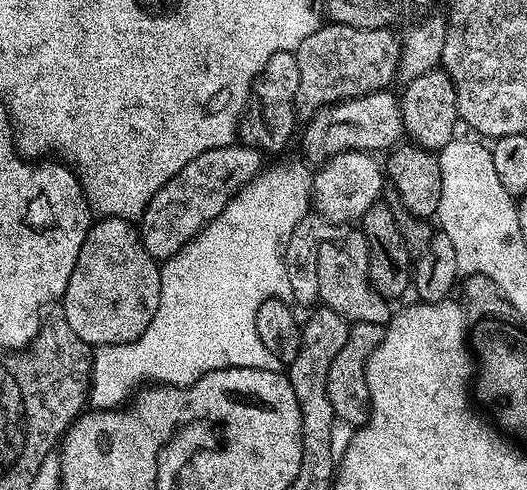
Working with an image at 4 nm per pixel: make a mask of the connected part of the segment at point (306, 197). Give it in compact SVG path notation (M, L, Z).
M286 163L271 171L270 168L263 170L248 186L240 188L229 205L186 246L161 264L154 316L144 333L127 343L106 343L93 348L88 396L91 408L121 408L147 384L184 387L194 382L194 346L198 343L198 255L202 255L201 374L225 367L250 367L262 359L266 349L262 349L254 333L258 303L266 301L268 295L276 299L282 297L278 303L294 301L285 272L285 247L293 229L311 210L314 190L311 168L302 163Z

